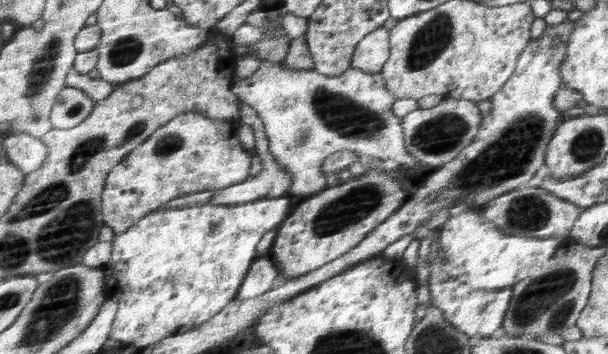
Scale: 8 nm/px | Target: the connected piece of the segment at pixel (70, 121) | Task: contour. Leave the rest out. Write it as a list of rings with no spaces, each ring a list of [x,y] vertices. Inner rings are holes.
[[[68,86],[62,91],[53,111],[54,127],[58,129],[74,129],[82,125],[93,114],[97,100],[82,88]]]

